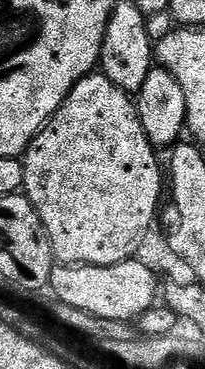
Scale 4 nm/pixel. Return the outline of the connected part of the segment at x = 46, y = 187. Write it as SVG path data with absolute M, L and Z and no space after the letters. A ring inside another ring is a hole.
M96 71L89 74L88 77L82 77L65 99L65 103L61 103L59 110L53 114L48 125L31 140L31 146L21 158L25 167L25 183L22 192L29 198L32 207L37 211L37 215L49 235L51 250L58 264L112 265L113 263L132 260L136 256L146 232L156 224L157 218L160 216L161 202L165 197L165 173L161 168L161 161L159 165L159 157L155 153L158 153L156 146L151 144L151 140L147 138L141 127L139 111L132 94L126 93L119 86L115 86L109 78L103 76L102 72Z

